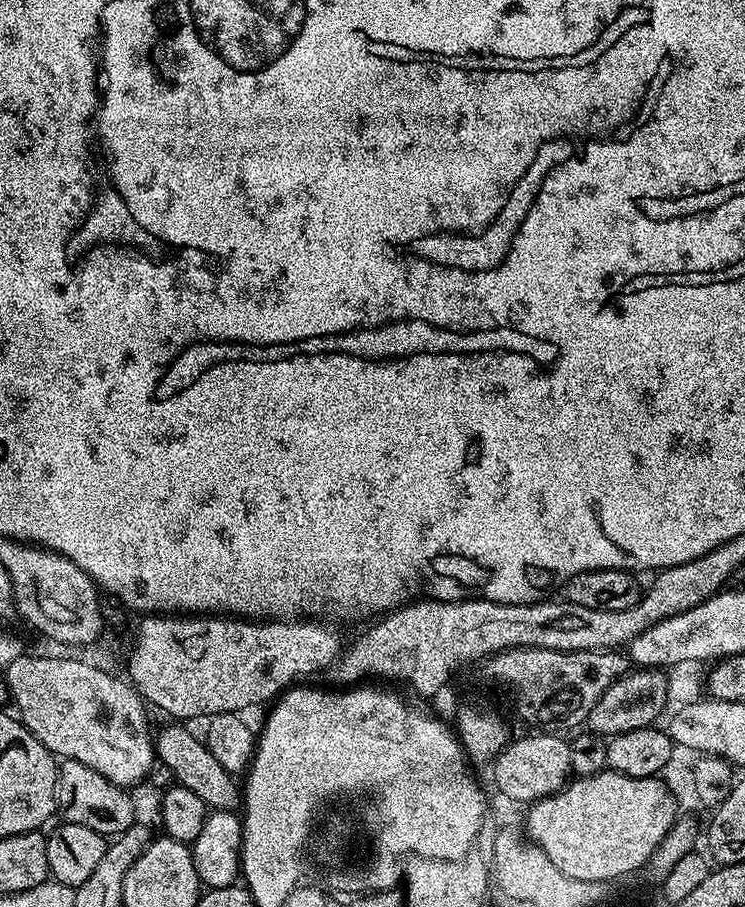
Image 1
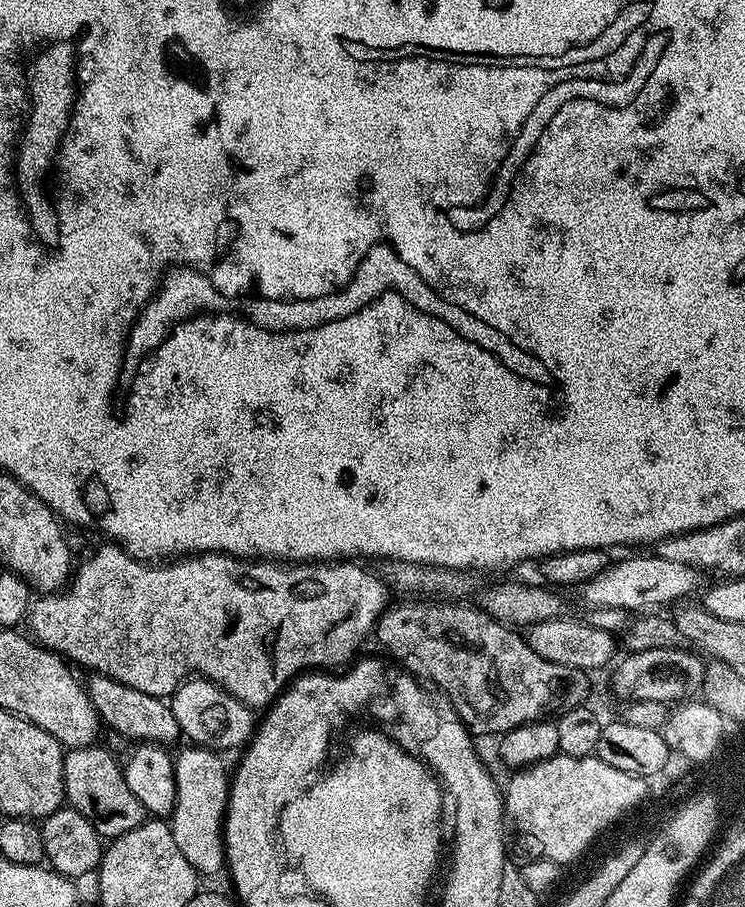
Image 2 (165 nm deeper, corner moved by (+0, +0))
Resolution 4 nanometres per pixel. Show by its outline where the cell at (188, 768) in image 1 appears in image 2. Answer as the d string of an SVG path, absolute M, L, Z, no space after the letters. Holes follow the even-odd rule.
M92 674L89 677L89 680L86 680L86 691L90 702L97 714L100 715L101 721L107 727L109 724L118 735L125 736L126 739L132 740L131 742L147 742L161 746L172 746L176 739L181 739L182 733L178 726L178 718L174 718L174 710L167 699L151 696L150 694L142 694L142 690L134 690L134 686L126 686L109 676Z

